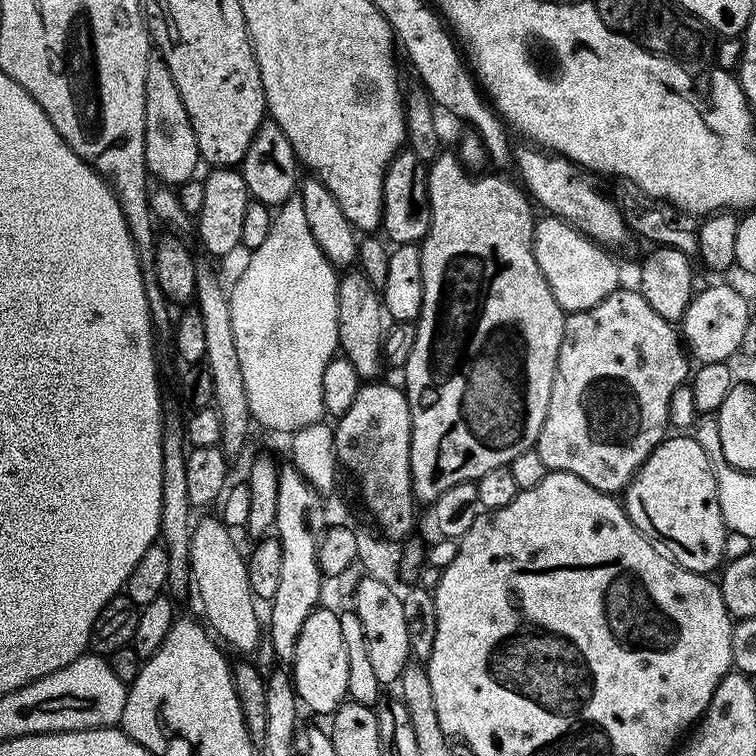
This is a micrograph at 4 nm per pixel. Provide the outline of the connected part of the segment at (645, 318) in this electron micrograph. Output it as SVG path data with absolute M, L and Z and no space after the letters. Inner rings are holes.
M627 286L621 287L619 290L608 295L602 302L598 302L598 306L594 306L590 310L571 313L564 321L562 346L560 347L558 362L556 363L556 381L550 390L550 410L546 410L546 422L542 422L542 430L540 431L539 438L536 440L535 452L542 454L542 462L546 462L546 466L551 471L569 472L578 478L582 478L587 484L594 486L600 492L607 492L609 494L616 494L616 484L620 484L622 486L618 486L618 494L623 493L624 489L628 487L628 483L632 481L633 476L636 475L636 471L643 466L646 458L660 445L661 440L665 439L666 433L669 431L668 407L670 406L670 398L675 388L689 379L690 368L688 372L687 359L689 360L689 357L686 355L685 345L682 343L674 324L666 318L660 317L654 308L650 306L650 303L646 302L646 298L643 297L643 294L639 290L632 289L631 292ZM606 372L620 374L624 378L624 446L600 446L600 444L594 444L590 438L584 438L584 434L586 434L586 422L584 422L584 414L582 414L582 408L580 408L580 394L582 394L582 390L584 390L584 386L586 386L586 382L590 378L602 376Z

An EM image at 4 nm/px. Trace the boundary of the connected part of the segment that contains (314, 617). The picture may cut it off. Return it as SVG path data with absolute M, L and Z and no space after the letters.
M318 606L302 622L302 634L298 634L296 657L290 661L290 675L299 703L324 718L345 703L350 678L350 662L346 662L346 641L342 638L342 622L339 615L325 606Z

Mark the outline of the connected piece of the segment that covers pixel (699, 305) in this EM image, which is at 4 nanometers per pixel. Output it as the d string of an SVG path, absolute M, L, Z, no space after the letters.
M728 284L697 291L680 321L680 330L691 355L696 356L699 363L723 363L730 359L728 357L740 349L745 329L752 319L749 312L747 300Z

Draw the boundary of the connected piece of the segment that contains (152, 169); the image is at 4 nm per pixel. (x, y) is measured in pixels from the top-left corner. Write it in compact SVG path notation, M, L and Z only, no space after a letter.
M152 54L146 66L146 118L144 119L144 153L149 173L156 176L157 181L168 186L179 186L197 175L196 164L201 163L200 151L194 130L190 126L190 118L186 114L186 106L182 106L182 94L178 94L178 86L174 86L174 78L170 78L170 70L163 56Z

